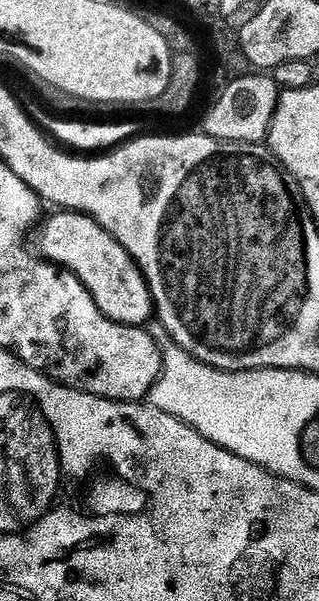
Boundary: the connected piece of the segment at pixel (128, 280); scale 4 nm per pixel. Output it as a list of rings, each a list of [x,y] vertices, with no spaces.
[[[55,212],[49,218],[41,226],[43,235],[39,238],[38,253],[46,261],[78,276],[109,320],[132,328],[146,327],[153,318],[151,289],[127,249],[88,214]]]

